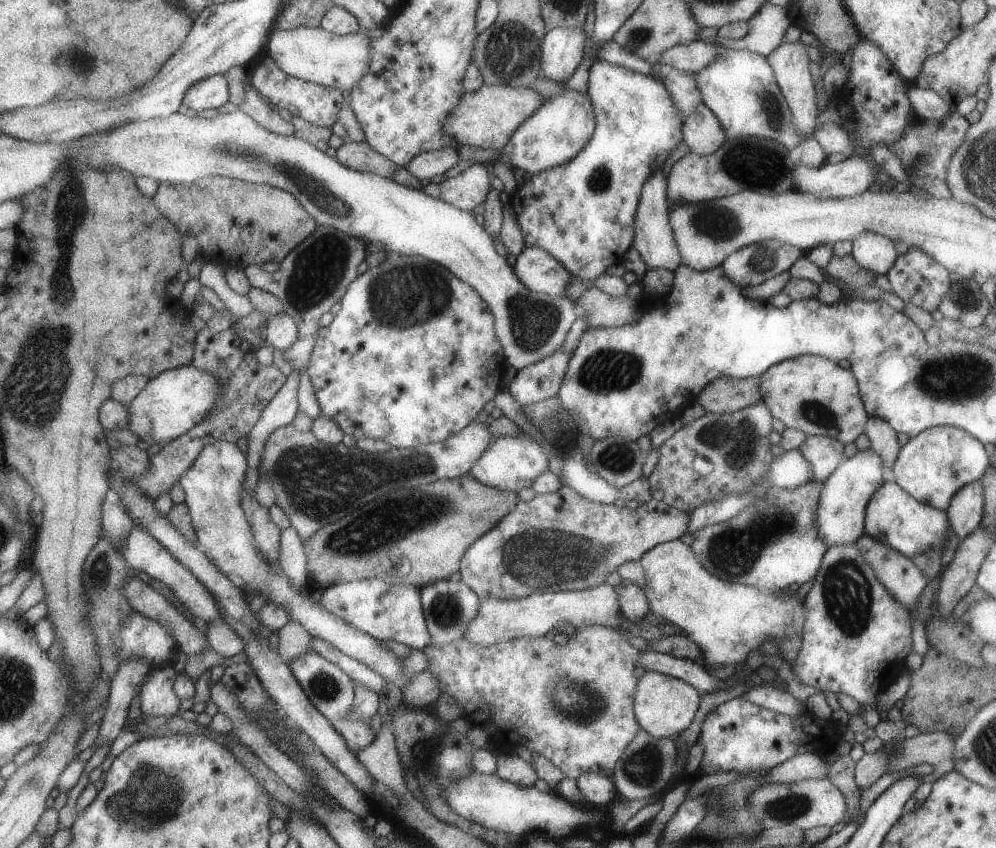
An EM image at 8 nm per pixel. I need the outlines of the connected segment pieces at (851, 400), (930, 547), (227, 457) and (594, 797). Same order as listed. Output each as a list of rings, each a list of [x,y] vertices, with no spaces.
[[[800,355],[774,364],[760,376],[761,400],[767,404],[773,418],[782,420],[785,426],[802,431],[805,435],[816,435],[841,440],[844,445],[855,442],[865,432],[870,418],[863,403],[859,384],[850,369],[844,369],[833,360],[818,355]]]
[[[885,481],[882,483],[882,486],[879,486],[870,497],[870,502],[865,512],[865,534],[888,543],[894,550],[901,552],[912,560],[918,553],[941,552],[945,547],[944,544],[949,527],[947,511],[940,511],[916,500],[901,486],[898,486],[896,481]]]
[[[218,441],[208,445],[196,464],[181,478],[199,542],[208,548],[208,554],[216,560],[220,570],[238,580],[247,592],[260,593],[268,603],[275,602],[285,606],[291,612],[293,620],[302,623],[314,636],[331,642],[345,654],[378,672],[388,682],[395,682],[406,690],[418,673],[411,671],[402,657],[390,650],[381,639],[364,632],[326,608],[322,600],[314,598],[315,586],[297,585],[280,563],[273,563],[261,551],[253,524],[243,505],[243,486],[250,467],[249,455],[242,452],[239,443]]]
[[[585,772],[578,777],[577,786],[583,794],[586,804],[602,808],[610,807],[615,800],[620,800],[613,779],[602,773]]]

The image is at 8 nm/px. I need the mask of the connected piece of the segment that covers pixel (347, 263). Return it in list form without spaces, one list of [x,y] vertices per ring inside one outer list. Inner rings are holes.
[[[321,225],[286,257],[279,271],[268,272],[262,265],[246,266],[253,286],[279,296],[288,314],[300,325],[301,339],[291,349],[282,352],[293,368],[308,368],[321,337],[322,316],[330,312],[338,302],[343,302],[350,285],[362,274],[368,258],[366,248],[370,244],[343,230]]]

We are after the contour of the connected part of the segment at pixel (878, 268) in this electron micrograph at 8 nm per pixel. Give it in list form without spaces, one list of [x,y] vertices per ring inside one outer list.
[[[875,232],[854,237],[852,256],[866,270],[885,275],[898,258],[894,241]]]

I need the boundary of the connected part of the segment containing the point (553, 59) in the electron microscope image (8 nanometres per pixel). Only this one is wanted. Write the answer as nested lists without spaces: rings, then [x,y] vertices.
[[[558,27],[549,31],[543,54],[545,76],[566,85],[578,70],[584,55],[582,27]]]

